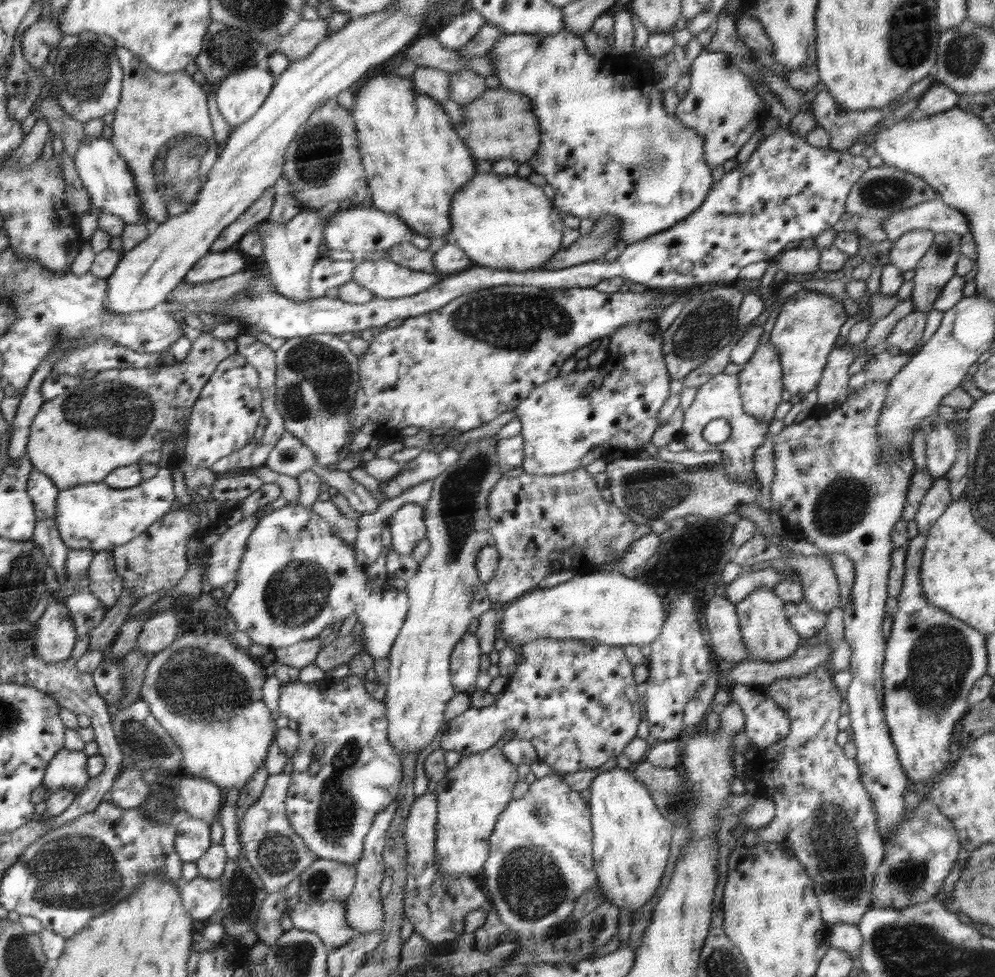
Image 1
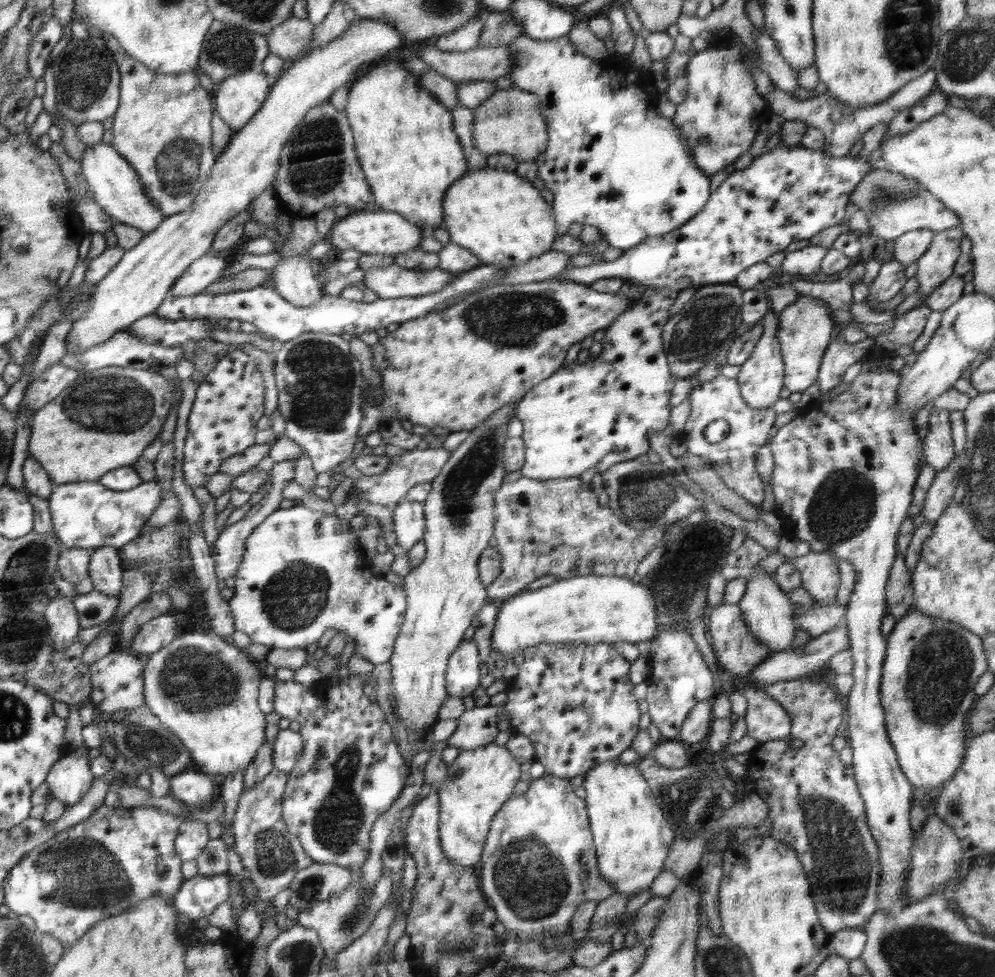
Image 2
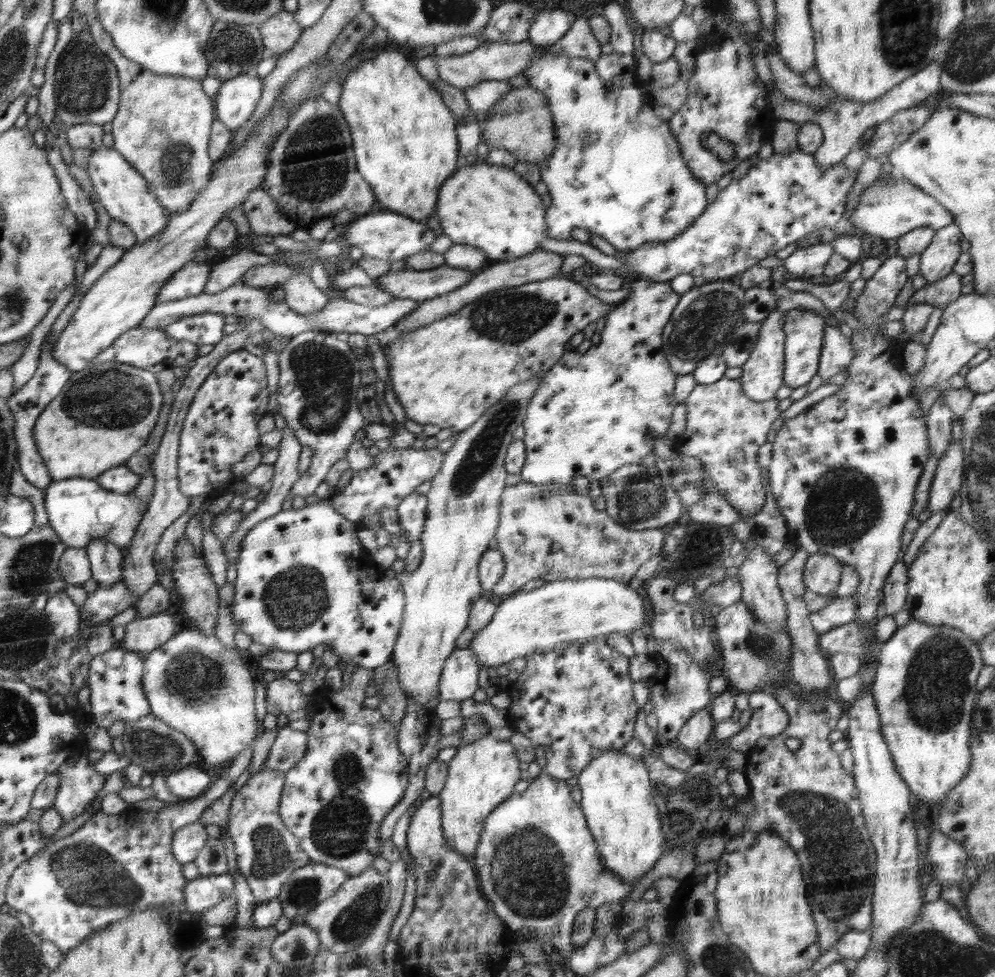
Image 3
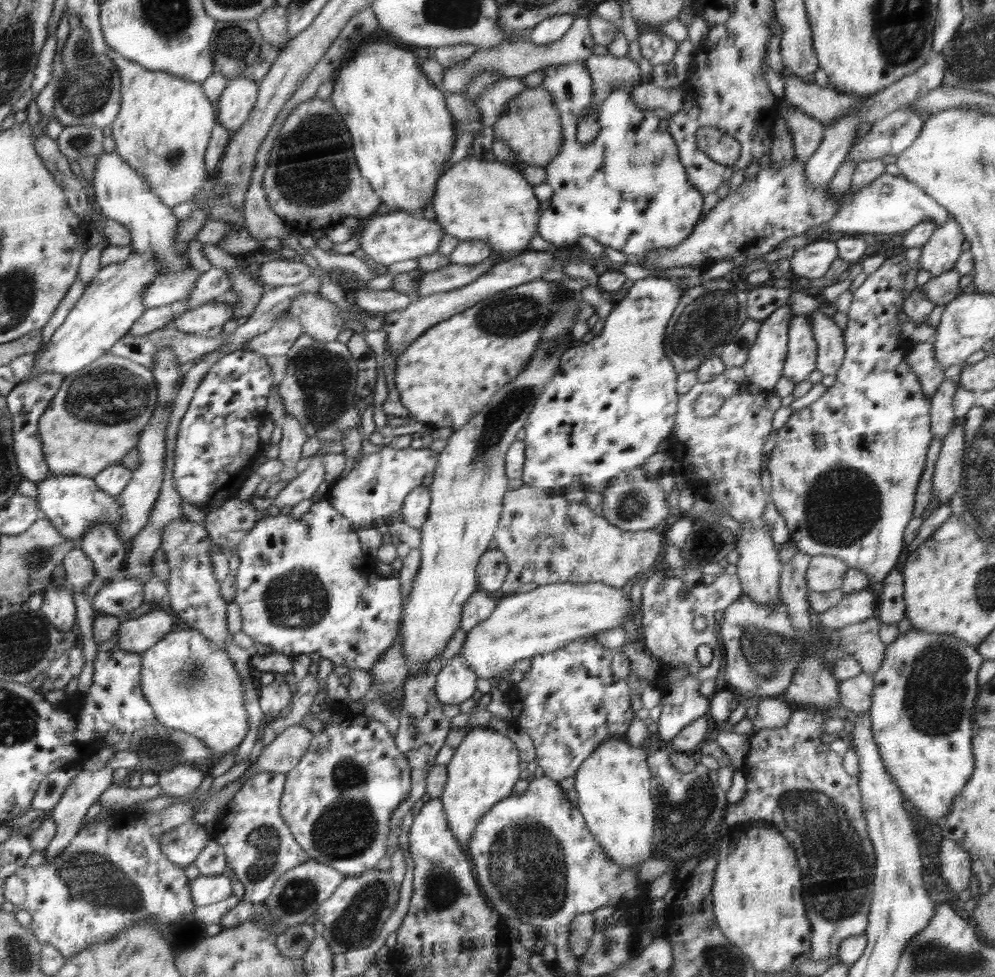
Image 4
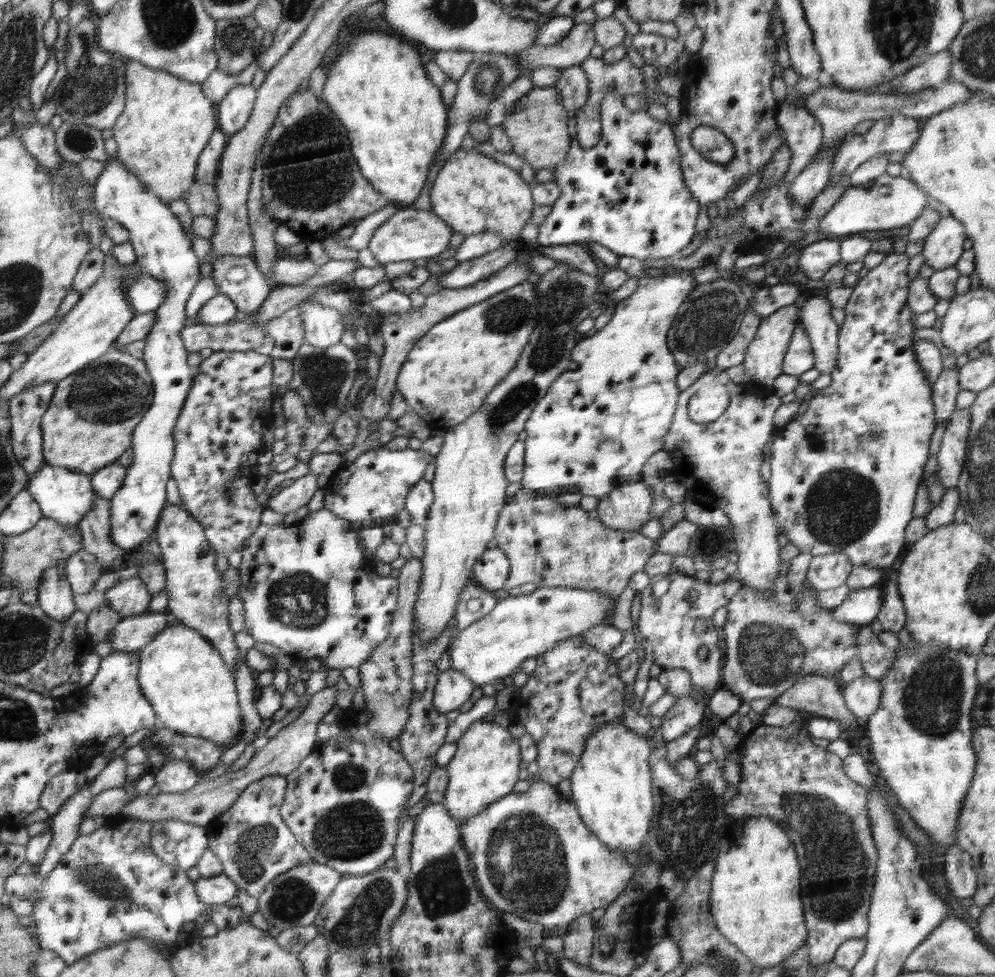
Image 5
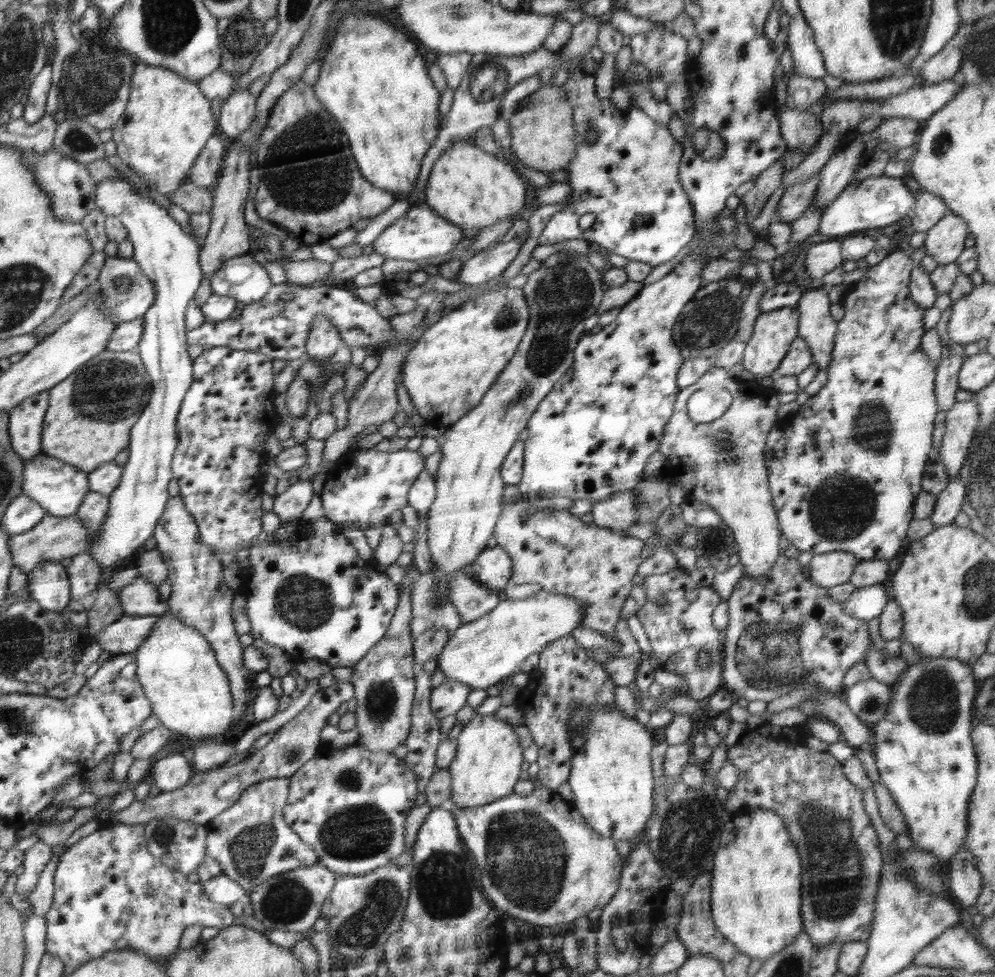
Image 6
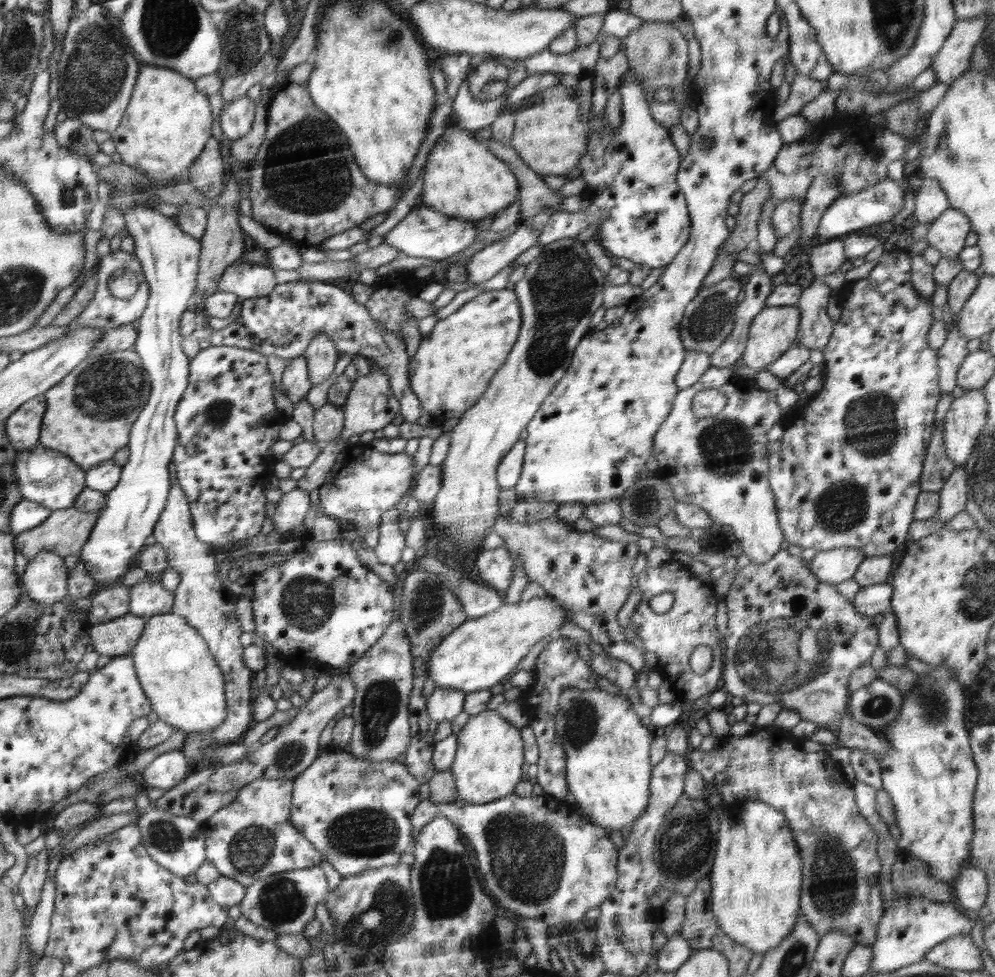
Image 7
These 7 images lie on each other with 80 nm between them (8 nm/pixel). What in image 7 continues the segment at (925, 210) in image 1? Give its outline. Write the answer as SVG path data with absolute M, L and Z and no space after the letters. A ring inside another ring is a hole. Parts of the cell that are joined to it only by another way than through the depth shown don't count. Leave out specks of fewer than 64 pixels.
M890 178L880 183L870 185L864 191L839 197L828 210L824 211L817 226L817 234L834 239L837 236L850 234L854 230L861 230L870 225L877 225L890 220L904 206L904 191L900 189L899 182Z

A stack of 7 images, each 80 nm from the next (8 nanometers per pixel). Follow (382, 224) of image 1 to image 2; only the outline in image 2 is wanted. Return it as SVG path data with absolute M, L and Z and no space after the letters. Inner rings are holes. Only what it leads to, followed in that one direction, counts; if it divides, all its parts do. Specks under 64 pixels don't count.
M380 208L351 210L350 215L338 219L334 223L330 233L326 236L334 251L355 250L368 255L384 255L396 257L398 254L419 249L418 244L422 240L423 230L397 212L390 212Z

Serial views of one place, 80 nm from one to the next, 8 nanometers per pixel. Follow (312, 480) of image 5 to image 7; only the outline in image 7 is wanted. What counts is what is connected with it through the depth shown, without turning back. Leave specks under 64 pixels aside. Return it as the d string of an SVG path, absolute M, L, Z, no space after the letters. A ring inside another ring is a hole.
M296 487L282 495L280 501L275 504L274 516L270 517L274 524L273 530L287 534L305 522L305 516L311 508L309 493Z

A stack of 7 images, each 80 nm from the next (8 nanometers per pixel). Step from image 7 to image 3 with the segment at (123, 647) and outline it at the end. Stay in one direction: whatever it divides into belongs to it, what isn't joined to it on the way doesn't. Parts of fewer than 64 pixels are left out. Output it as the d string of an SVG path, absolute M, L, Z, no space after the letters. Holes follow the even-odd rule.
M167 613L138 618L127 624L122 646L126 650L145 655L173 639L177 632L178 626L172 615Z

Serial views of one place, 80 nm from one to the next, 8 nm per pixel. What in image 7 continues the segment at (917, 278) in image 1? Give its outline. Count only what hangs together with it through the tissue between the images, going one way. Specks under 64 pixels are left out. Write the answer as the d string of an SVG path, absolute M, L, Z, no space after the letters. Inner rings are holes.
M950 207L930 223L926 240L938 250L940 258L956 258L965 247L964 240L970 230L970 219Z

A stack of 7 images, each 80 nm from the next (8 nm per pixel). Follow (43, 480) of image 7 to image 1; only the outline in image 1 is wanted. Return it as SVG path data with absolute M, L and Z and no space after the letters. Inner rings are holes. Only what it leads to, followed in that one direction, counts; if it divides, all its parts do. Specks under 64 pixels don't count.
M170 466L160 467L158 472L148 480L132 488L110 488L104 481L81 484L77 487L61 489L57 496L55 525L62 542L70 549L90 549L94 551L111 550L136 539L144 534L150 526L170 512L174 500L173 471Z

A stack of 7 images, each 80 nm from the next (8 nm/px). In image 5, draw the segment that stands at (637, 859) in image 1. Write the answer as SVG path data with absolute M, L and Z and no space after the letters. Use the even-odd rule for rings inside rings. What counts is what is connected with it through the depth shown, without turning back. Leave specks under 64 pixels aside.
M604 723L600 732L588 736L584 752L570 775L571 790L576 810L582 822L611 849L625 856L625 852L641 851L644 837L650 830L650 820L654 810L651 787L651 766L649 756L653 745L649 736L640 736L627 729L624 723Z

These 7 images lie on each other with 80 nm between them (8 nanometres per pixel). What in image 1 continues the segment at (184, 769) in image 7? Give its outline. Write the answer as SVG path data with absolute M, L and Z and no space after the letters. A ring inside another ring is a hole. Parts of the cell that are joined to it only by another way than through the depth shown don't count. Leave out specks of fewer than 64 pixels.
M186 772L178 782L178 800L182 809L192 818L200 819L208 824L220 820L218 810L222 804L222 790L214 781L190 776Z

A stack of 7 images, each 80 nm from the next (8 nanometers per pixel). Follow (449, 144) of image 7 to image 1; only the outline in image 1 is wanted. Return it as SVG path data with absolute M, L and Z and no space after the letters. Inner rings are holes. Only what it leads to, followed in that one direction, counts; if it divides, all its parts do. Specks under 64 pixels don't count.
M476 174L466 186L462 186L451 200L449 218L451 229L449 241L470 258L473 266L490 267L500 270L526 272L542 270L552 256L562 250L562 234L566 229L561 214L553 202L544 195L543 188L531 184L528 179L517 175L502 176L494 174Z

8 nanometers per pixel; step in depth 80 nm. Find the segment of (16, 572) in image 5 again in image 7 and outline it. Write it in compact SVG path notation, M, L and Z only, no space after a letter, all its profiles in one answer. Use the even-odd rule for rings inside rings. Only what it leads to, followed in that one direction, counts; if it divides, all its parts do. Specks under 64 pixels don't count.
M74 506L61 511L52 511L52 514L44 523L18 534L15 543L18 550L26 556L28 561L34 559L40 551L52 550L63 557L73 554L78 555L93 532L99 513L78 510Z

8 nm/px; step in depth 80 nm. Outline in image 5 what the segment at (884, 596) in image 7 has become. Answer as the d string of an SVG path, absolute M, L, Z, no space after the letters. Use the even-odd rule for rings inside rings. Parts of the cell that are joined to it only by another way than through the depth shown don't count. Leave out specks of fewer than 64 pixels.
M878 587L858 589L852 591L836 609L831 610L832 616L844 624L871 624L880 612L882 600L882 590Z

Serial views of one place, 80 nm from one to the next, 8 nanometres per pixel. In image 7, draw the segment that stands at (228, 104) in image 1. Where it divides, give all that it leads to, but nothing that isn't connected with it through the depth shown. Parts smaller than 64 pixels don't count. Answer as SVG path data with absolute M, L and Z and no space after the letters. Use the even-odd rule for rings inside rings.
M247 95L230 103L222 112L220 128L227 143L248 135L254 122L254 106L257 104Z

